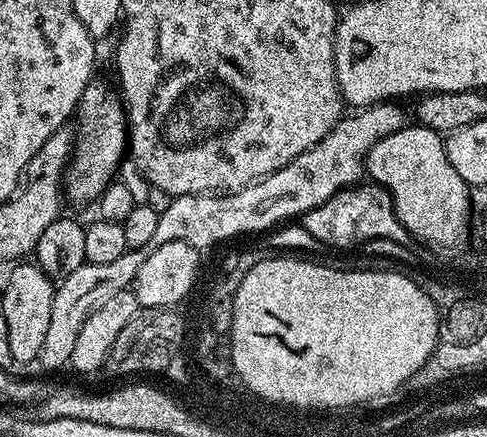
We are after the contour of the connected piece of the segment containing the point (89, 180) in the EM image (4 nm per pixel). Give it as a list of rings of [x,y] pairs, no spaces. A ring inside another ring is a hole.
[[[93,80],[88,83],[88,86],[84,91],[82,92],[82,96],[80,97],[80,104],[78,107],[78,119],[80,118],[80,130],[78,126],[78,133],[75,135],[74,138],[74,149],[72,151],[71,159],[68,163],[68,168],[66,171],[66,198],[68,201],[68,198],[72,202],[92,202],[95,203],[97,199],[100,197],[100,193],[106,187],[113,182],[113,180],[117,177],[116,169],[120,166],[120,161],[125,161],[126,158],[126,147],[128,146],[128,120],[126,117],[126,111],[124,109],[124,104],[121,98],[121,95],[119,93],[113,92],[111,94],[110,91],[108,91],[108,86],[104,82],[99,82],[99,80]]]

